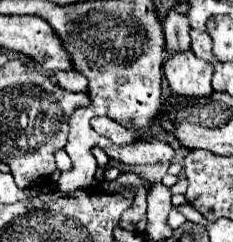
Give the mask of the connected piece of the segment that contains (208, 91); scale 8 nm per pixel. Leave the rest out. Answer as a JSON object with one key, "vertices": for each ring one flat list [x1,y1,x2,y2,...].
{"vertices":[[191,52,173,54,163,70,175,98,207,98,213,94,213,64,195,58]]}

